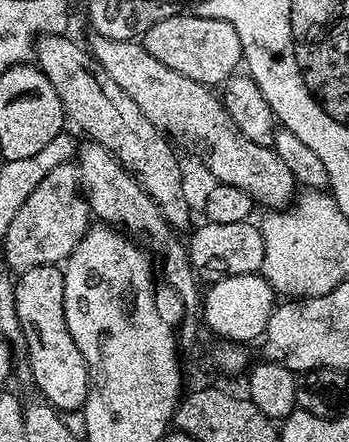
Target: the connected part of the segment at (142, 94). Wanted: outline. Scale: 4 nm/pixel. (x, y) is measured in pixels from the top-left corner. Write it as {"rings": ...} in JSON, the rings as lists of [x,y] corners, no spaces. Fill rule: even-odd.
{"rings":[[[93,35],[91,39],[90,51],[106,70],[106,74],[110,74],[110,78],[114,78],[114,82],[118,82],[118,86],[122,86],[122,90],[126,90],[126,94],[130,94],[134,102],[138,102],[142,114],[146,114],[146,118],[150,118],[150,122],[154,122],[154,126],[158,126],[160,132],[175,141],[181,149],[184,147],[186,151],[200,156],[201,162],[208,167],[209,174],[213,176],[213,181],[242,190],[257,205],[265,204],[265,209],[268,210],[283,210],[293,203],[298,185],[286,162],[278,158],[275,148],[246,138],[246,134],[238,130],[238,126],[224,108],[223,99],[217,93],[215,96],[212,93],[215,91],[209,85],[194,82],[178,74],[178,70],[170,70],[170,66],[162,66],[162,62],[158,62],[158,58],[154,58],[154,54],[147,52],[143,43],[136,40],[111,40],[98,35]]]}

